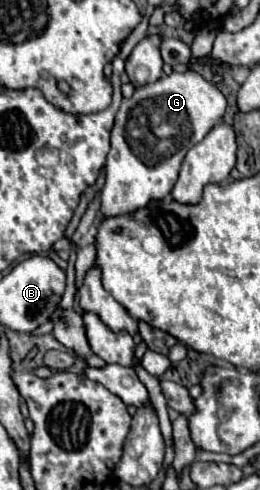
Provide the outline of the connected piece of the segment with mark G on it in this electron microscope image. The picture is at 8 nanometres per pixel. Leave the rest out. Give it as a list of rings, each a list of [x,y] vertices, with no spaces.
[[[186,69],[184,73],[172,71],[170,75],[162,75],[150,85],[136,87],[130,99],[122,99],[114,119],[112,149],[106,161],[106,185],[102,189],[102,215],[112,217],[120,213],[132,213],[144,207],[150,199],[164,199],[166,195],[170,195],[174,183],[178,181],[178,171],[184,161],[184,155],[192,145],[204,139],[204,135],[216,125],[216,121],[220,121],[224,111],[226,97],[222,95],[222,91],[210,81],[202,79],[192,69]]]

